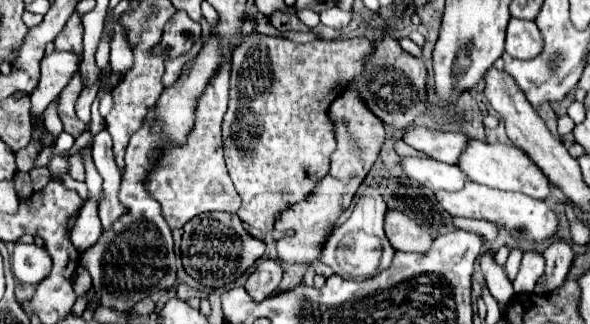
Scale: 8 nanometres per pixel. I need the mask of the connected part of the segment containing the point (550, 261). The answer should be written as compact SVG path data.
M558 238L544 250L544 258L546 258L546 284L536 286L534 288L536 294L556 292L562 286L562 282L566 280L568 268L574 260L574 252L566 240Z

